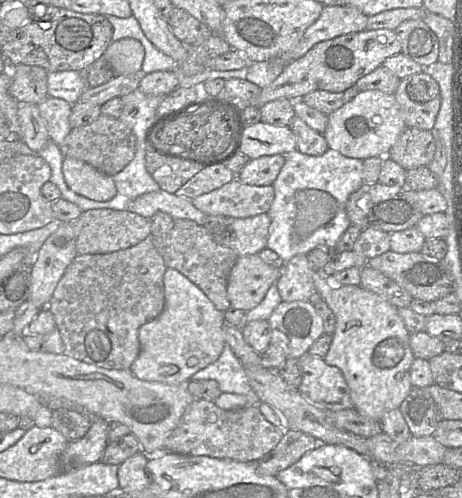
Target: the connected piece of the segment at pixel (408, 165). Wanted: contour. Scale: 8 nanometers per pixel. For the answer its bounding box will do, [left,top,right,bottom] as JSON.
[387,127,435,171]

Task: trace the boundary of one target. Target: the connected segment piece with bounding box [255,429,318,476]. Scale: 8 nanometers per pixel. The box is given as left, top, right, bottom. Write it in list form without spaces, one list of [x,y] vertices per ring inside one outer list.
[[[284,429],[279,443],[255,462],[259,474],[273,475],[294,464],[307,451],[314,449],[318,440],[298,430]]]

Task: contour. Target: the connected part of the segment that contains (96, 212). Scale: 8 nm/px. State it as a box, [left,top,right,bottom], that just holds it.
[74,209,151,254]

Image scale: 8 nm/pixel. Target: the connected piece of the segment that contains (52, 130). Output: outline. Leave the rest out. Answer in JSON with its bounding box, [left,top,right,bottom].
[38,97,72,146]

